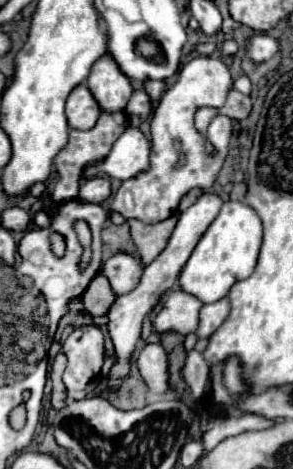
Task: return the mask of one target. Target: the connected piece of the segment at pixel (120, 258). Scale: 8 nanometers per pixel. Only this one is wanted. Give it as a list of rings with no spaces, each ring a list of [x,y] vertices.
[[[114,254],[102,264],[102,274],[108,278],[116,296],[128,294],[142,278],[142,266],[130,254]]]

